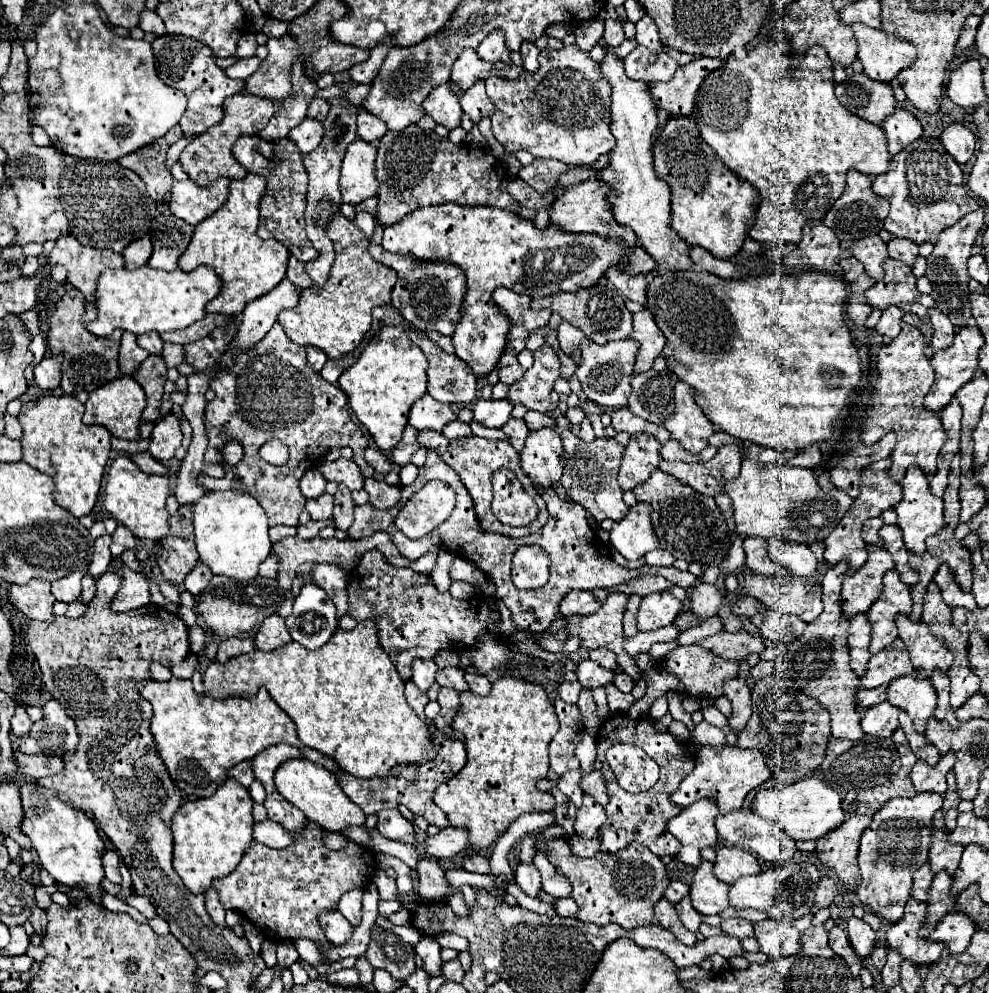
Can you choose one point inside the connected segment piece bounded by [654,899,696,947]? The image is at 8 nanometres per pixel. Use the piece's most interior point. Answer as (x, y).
(665, 911)

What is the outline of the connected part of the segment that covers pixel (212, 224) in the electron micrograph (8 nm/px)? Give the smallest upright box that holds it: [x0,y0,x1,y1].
[178,173,290,317]

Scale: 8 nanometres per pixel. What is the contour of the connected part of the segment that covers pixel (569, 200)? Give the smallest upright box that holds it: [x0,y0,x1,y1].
[550,181,641,247]

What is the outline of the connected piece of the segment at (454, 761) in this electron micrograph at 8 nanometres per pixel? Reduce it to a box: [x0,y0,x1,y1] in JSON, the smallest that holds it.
[338,739,466,829]

